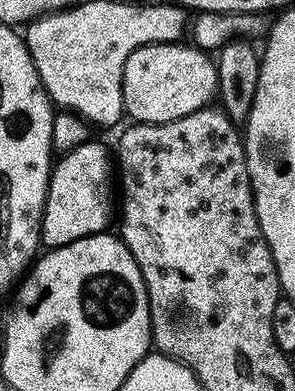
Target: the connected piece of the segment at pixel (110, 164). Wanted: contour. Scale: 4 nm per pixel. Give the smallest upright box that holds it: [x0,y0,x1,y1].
[40,141,114,249]

